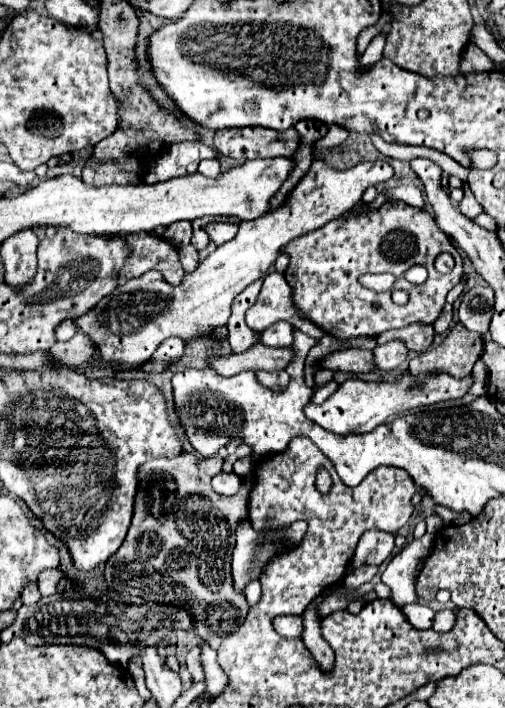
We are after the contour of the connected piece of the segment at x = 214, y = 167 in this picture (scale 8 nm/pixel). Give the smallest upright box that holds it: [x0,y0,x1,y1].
[198,160,220,176]

